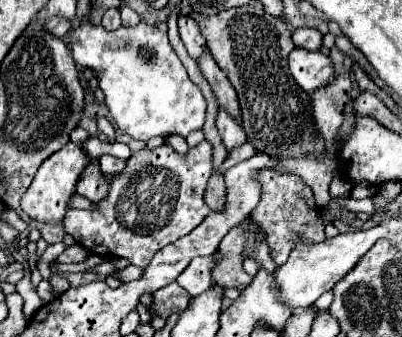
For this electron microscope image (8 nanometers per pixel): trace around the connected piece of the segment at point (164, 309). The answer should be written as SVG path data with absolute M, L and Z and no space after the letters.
M171 283L171 285L153 293L153 309L161 317L169 317L171 313L183 311L187 307L189 299L191 299L191 295L187 295L187 291L181 285Z

